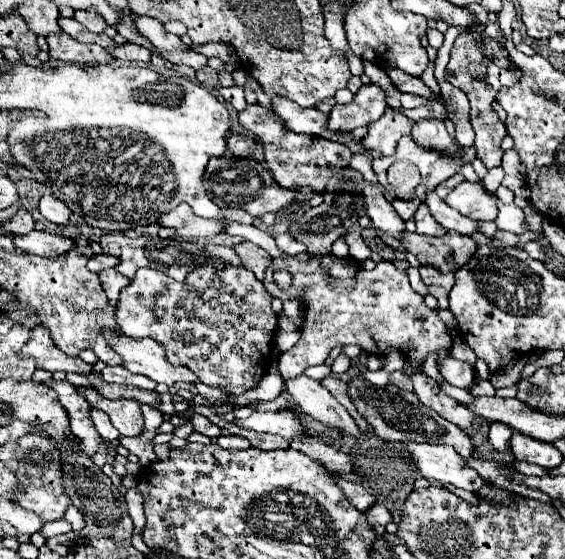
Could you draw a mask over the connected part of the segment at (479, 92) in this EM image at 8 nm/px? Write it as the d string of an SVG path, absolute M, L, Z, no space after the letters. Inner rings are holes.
M487 22L487 26L483 28L483 32L463 32L457 36L453 48L451 48L451 58L447 64L447 80L463 90L471 102L471 124L475 130L475 150L477 156L481 158L481 162L487 168L499 166L503 152L501 152L501 140L507 136L505 124L499 122L497 112L493 110L493 102L495 96L499 92L499 88L503 86L513 86L519 78L521 78L521 70L519 68L499 68L493 64L491 58L487 58L485 50L483 50L483 40L495 40L505 48L505 36L501 32L501 28L495 22Z

